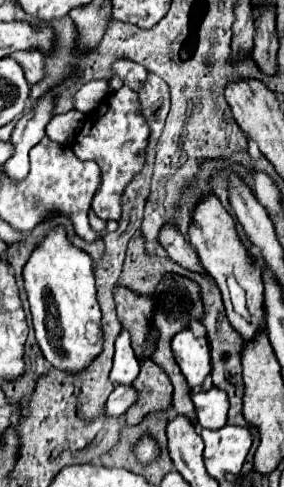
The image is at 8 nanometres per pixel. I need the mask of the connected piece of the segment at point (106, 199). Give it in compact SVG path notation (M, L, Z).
M123 86L121 90L109 94L91 114L85 116L83 126L73 142L73 152L81 160L97 162L101 170L101 186L93 196L93 212L103 220L119 220L121 218L121 194L131 178L141 170L145 162L145 148L149 140L149 126L143 120L137 94Z

